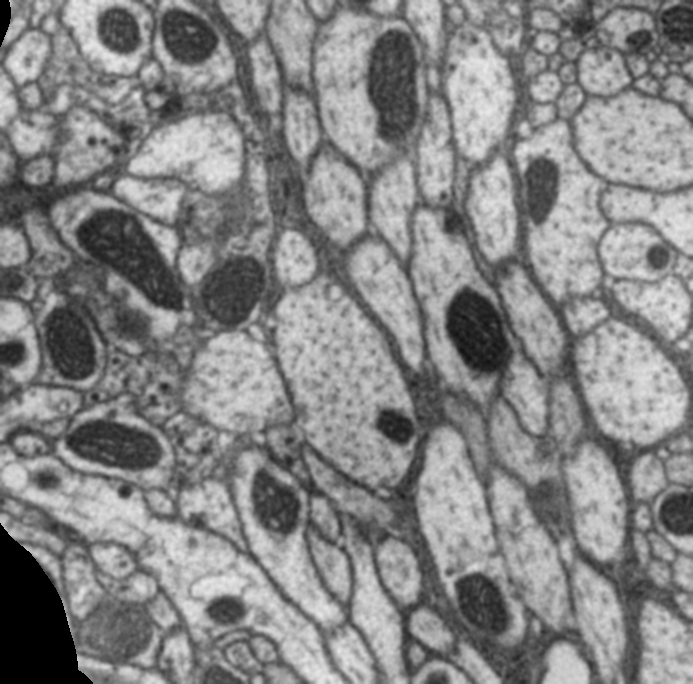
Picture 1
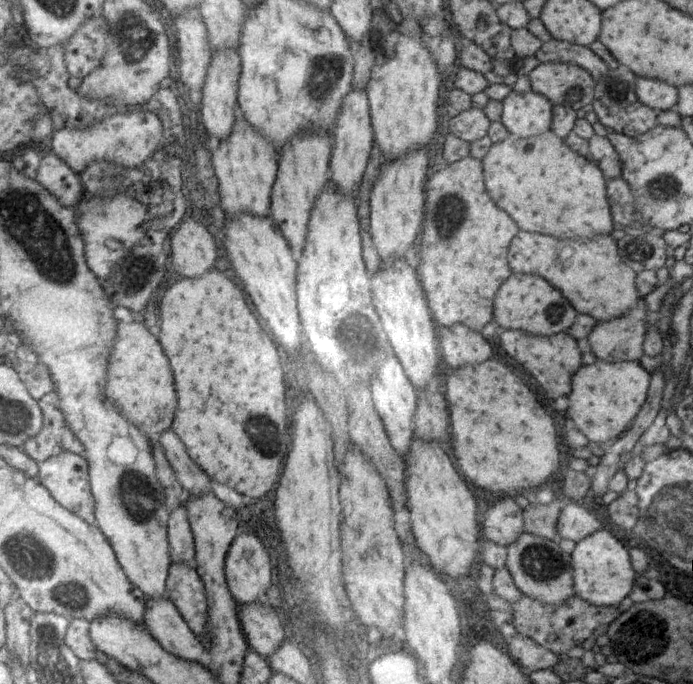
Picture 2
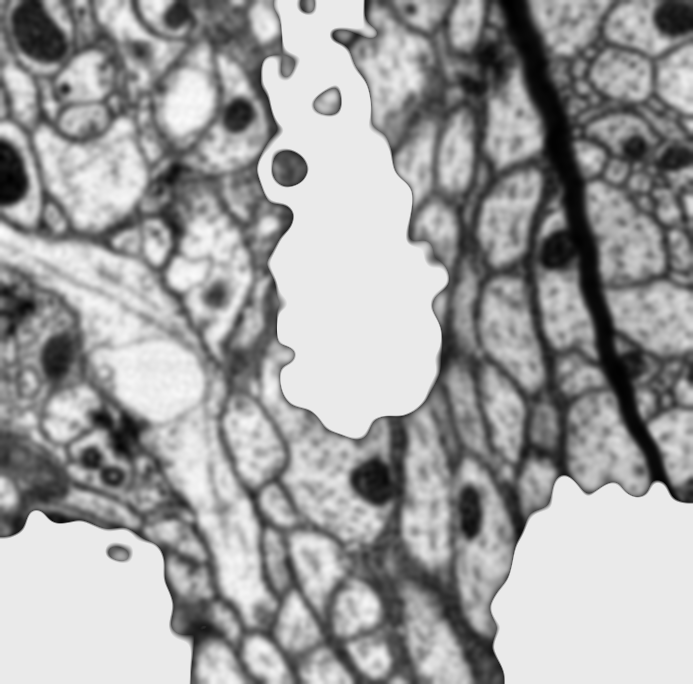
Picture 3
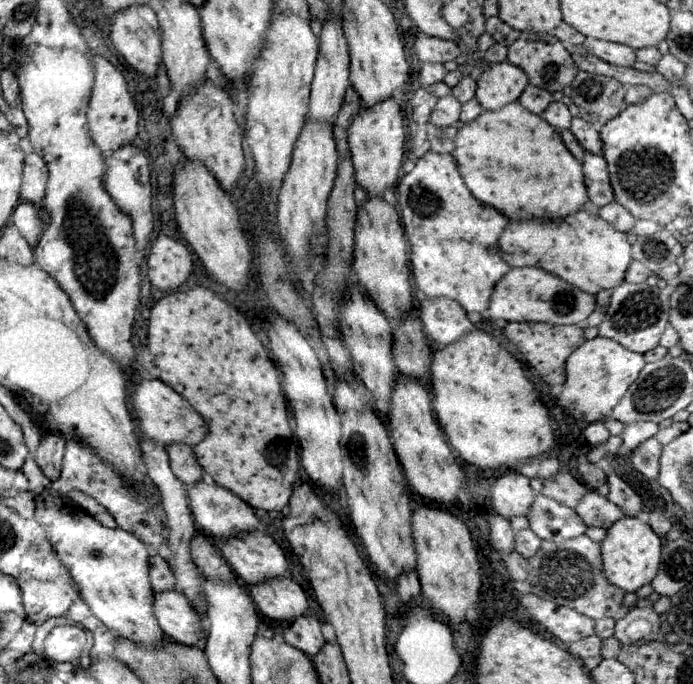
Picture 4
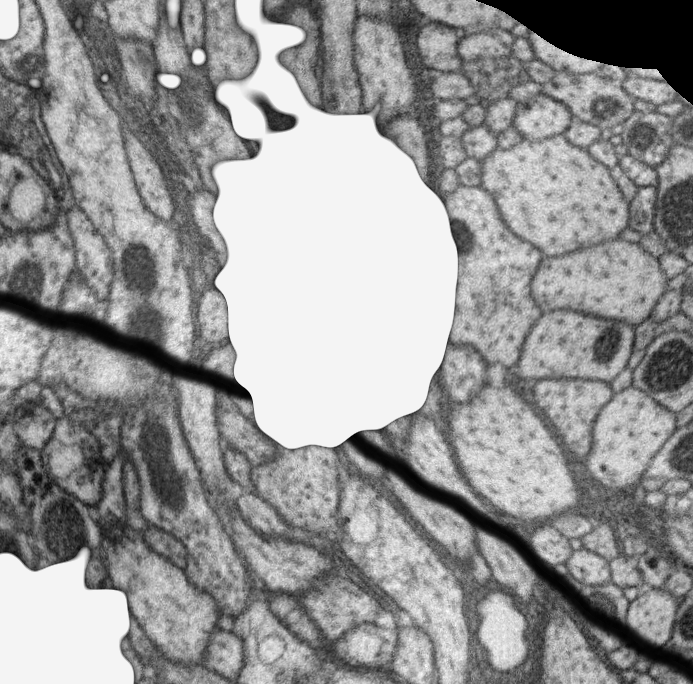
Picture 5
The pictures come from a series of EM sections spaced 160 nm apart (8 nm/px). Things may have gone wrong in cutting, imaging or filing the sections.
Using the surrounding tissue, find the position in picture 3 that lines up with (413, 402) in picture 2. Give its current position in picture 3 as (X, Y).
(537, 446)

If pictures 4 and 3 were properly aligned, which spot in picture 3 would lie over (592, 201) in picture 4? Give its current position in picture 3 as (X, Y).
(665, 260)

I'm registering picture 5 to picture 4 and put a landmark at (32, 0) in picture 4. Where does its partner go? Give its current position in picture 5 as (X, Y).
(54, 47)

